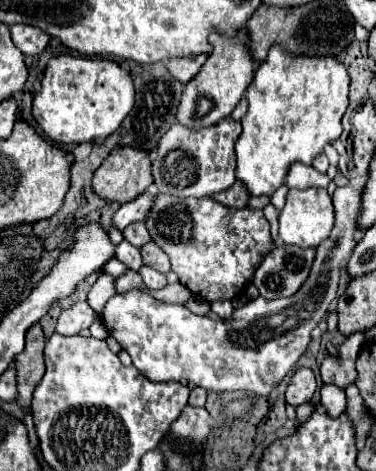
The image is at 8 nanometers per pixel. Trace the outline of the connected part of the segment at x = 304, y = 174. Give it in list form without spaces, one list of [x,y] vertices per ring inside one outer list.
[[[293,164],[289,168],[289,174],[287,174],[287,180],[285,184],[289,188],[327,188],[331,182],[331,178],[327,174],[321,174],[317,172],[313,166],[305,166],[305,164]]]

